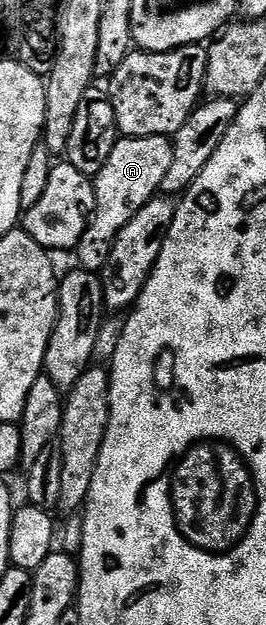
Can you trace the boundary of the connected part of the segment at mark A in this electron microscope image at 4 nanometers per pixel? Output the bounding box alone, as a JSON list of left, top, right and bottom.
[76,136,174,272]

